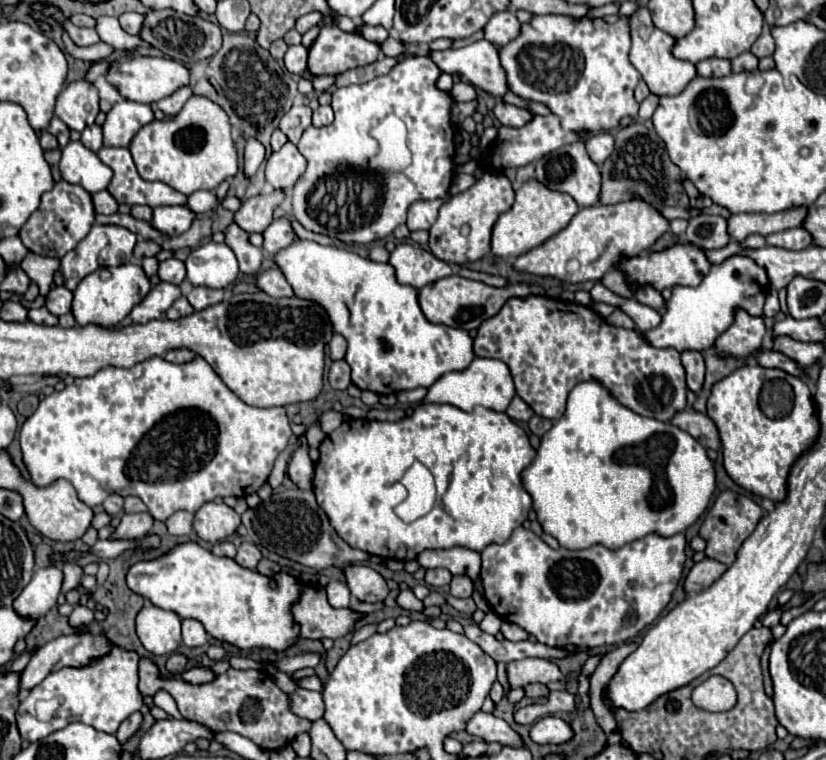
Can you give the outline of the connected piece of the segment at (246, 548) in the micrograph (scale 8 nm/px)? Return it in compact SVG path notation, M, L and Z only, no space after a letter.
M242 541L242 545L238 547L238 555L234 557L234 561L238 565L248 567L248 569L254 569L260 559L262 559L262 553L258 551L258 547L254 543L248 543L248 541Z

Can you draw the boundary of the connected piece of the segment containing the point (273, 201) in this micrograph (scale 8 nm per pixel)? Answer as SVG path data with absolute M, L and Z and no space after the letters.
M274 189L268 195L254 195L242 203L234 215L234 221L238 221L238 225L248 233L262 233L272 223L272 213L284 199L286 193L282 189Z

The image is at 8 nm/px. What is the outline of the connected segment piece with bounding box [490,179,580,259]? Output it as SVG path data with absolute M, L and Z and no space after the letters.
M530 179L516 191L514 205L498 217L498 221L492 227L492 255L496 257L518 257L528 253L534 247L540 247L546 239L562 231L570 219L578 213L576 201L566 193L554 193L546 189L544 185L538 185L538 181Z

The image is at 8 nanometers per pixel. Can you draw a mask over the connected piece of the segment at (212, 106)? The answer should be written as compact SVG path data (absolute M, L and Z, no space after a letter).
M192 95L168 121L154 119L144 125L128 149L142 179L162 181L184 195L192 195L200 189L212 191L238 173L238 151L230 135L228 115L218 103L202 95Z

